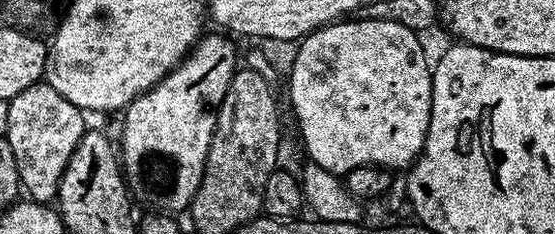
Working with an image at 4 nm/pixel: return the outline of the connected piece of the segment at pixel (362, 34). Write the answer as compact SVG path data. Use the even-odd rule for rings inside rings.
M364 16L356 22L353 20L336 20L326 26L320 26L318 30L312 30L306 38L298 43L299 51L295 54L295 63L291 66L291 106L295 109L295 118L299 121L299 134L303 137L303 146L314 165L325 168L329 172L346 176L353 168L362 166L386 166L392 171L402 171L410 167L411 163L419 157L429 132L429 120L431 119L431 75L432 63L427 63L427 54L419 43L420 35L410 30L404 24L393 20L369 19Z

